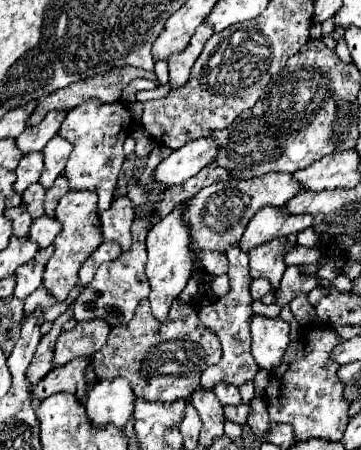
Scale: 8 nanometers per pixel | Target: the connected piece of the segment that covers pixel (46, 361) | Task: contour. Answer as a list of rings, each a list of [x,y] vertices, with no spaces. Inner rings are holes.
[[[69,308],[65,314],[61,314],[61,316],[53,322],[51,332],[45,334],[43,340],[41,340],[41,344],[37,346],[37,352],[35,352],[35,356],[33,356],[33,362],[31,362],[29,368],[27,368],[27,380],[31,382],[31,386],[33,386],[35,382],[43,380],[43,376],[53,370],[53,348],[55,348],[55,342],[57,342],[59,334],[61,334],[61,326],[63,326],[67,320],[71,320],[71,318],[73,318],[73,310]]]

